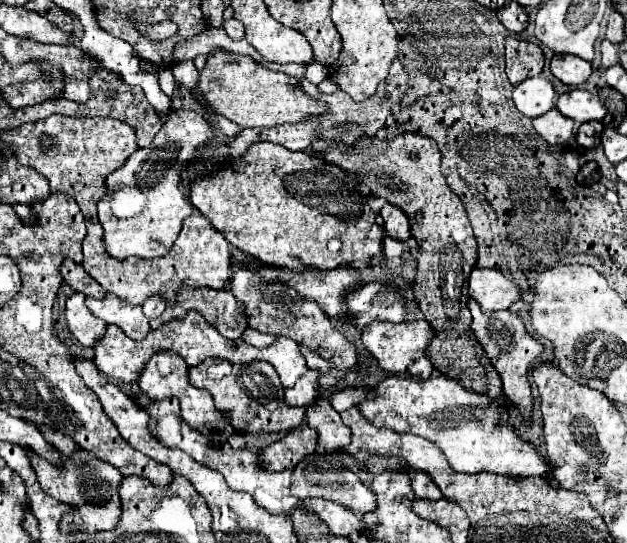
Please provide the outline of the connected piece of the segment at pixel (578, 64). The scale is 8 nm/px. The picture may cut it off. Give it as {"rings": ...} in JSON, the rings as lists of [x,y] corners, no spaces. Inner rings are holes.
{"rings":[[[555,54],[551,60],[551,72],[563,84],[579,86],[579,84],[587,82],[587,78],[591,76],[591,64],[587,60],[581,60],[579,56]]]}

